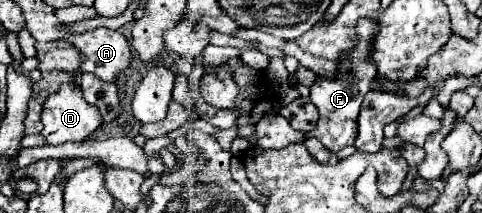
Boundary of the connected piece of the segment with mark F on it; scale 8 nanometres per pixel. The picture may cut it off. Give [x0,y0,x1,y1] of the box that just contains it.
[308,18,376,152]

